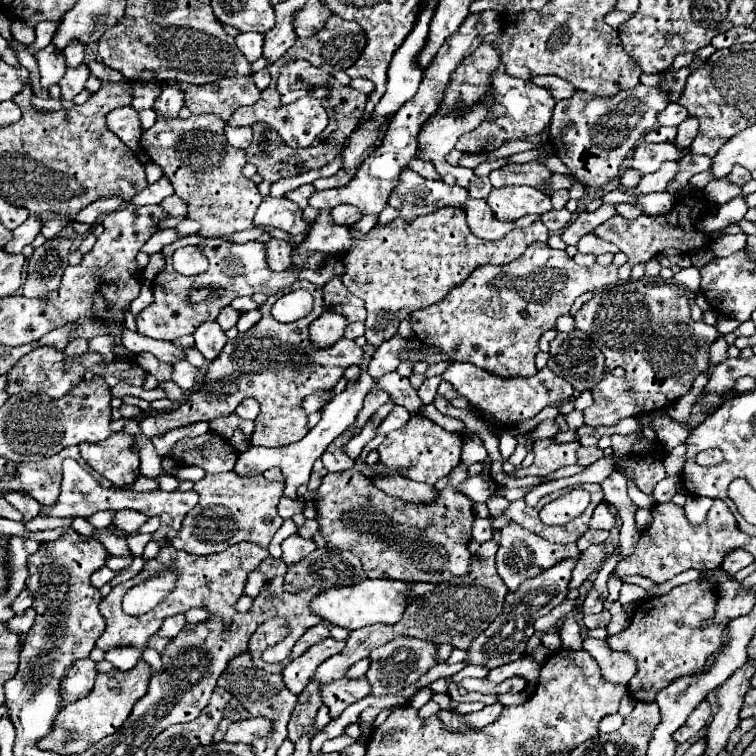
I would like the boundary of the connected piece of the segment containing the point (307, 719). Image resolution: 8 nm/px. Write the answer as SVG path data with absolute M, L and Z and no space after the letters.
M313 681L299 695L299 701L297 701L291 721L289 721L289 739L293 743L303 733L307 733L309 737L315 737L317 731L313 729L313 721L315 721L315 713L321 705L323 705L323 701L321 701L321 693L319 693L319 681Z

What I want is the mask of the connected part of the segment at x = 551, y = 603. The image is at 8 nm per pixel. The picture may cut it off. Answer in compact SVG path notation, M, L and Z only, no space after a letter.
M577 557L565 559L565 563L557 563L557 567L543 571L541 575L523 583L517 591L507 593L501 615L481 633L481 637L477 637L473 641L473 647L469 647L469 651L467 651L467 661L473 665L487 665L489 669L495 669L505 663L517 661L521 655L525 655L525 645L527 645L529 637L533 635L533 625L535 625L537 617L547 615L551 609L555 609L559 603L565 601L571 571L573 571L575 563L577 563Z

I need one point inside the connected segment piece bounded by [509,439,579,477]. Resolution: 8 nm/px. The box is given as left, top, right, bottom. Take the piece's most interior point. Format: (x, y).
(549, 455)

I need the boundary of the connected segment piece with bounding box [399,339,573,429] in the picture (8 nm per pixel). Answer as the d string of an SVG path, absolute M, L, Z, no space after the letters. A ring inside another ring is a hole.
M415 339L407 341L407 347L399 353L401 361L419 361L428 364L436 364L442 361L449 361L449 367L445 371L445 379L461 393L469 399L469 403L481 411L483 415L493 415L497 427L503 429L511 429L515 425L519 425L525 419L535 417L543 407L551 405L551 403L559 403L563 399L569 399L573 395L573 387L569 387L569 383L565 383L565 379L553 375L553 371L549 371L549 367L543 367L541 371L537 371L537 375L533 377L517 377L517 379L501 379L497 375L489 375L487 371L471 365L471 363L458 362L446 354L424 354L421 350L421 343L417 343ZM411 351L415 351L415 355L409 355Z

